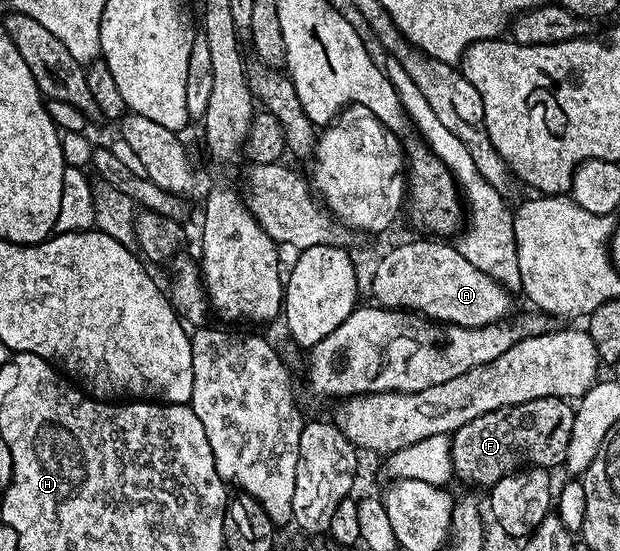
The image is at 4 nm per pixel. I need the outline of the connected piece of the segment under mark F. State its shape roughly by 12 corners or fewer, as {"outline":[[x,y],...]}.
{"outline":[[543,397],[451,434],[453,474],[494,486],[564,465],[575,408]]}

